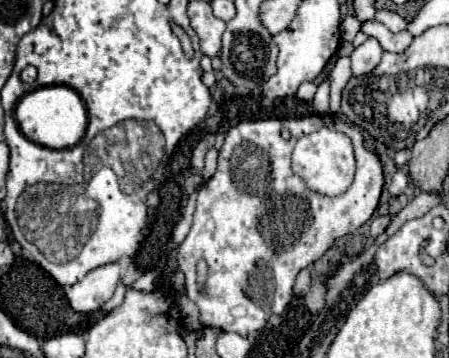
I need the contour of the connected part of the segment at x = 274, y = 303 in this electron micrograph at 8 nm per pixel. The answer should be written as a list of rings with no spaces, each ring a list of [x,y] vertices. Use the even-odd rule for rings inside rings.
[[[314,114],[291,119],[252,120],[232,126],[220,148],[218,170],[200,190],[192,228],[178,250],[178,266],[186,276],[186,294],[200,308],[202,326],[236,332],[240,336],[261,331],[266,320],[272,314],[282,314],[292,300],[298,272],[316,262],[336,238],[354,232],[370,220],[378,206],[382,186],[382,164],[376,154],[364,148],[362,132],[354,124],[350,126]],[[322,126],[350,128],[350,134],[358,134],[356,178],[348,192],[336,198],[308,192],[290,168],[296,140]],[[232,162],[240,162],[240,182]],[[198,260],[206,260],[210,268],[210,284],[204,296],[196,286]]]

